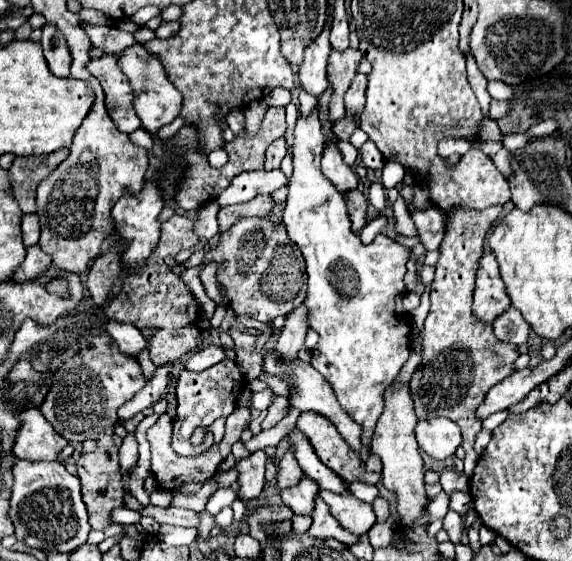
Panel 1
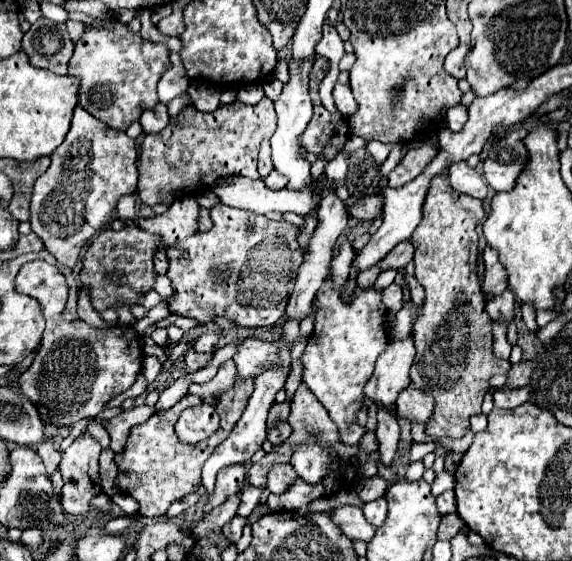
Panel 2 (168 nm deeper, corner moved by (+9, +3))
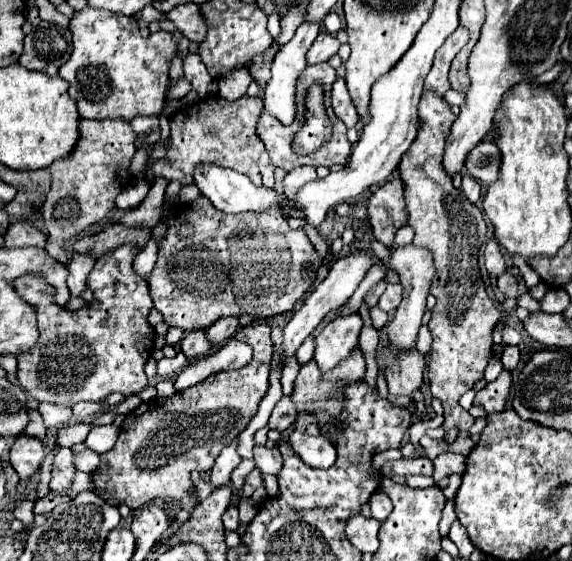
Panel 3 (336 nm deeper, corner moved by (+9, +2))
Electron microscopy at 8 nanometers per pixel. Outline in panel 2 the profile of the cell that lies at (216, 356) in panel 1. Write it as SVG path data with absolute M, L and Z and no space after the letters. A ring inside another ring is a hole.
M205 332L205 334L201 334L193 342L193 348L197 352L209 352L209 354L213 354L217 350L217 346L219 346L219 338L221 338L221 334L217 334L217 332Z

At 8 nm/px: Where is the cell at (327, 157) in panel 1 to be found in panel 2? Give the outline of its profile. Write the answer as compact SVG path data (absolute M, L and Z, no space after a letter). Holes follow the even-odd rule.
M323 192L323 200L321 200L321 206L319 206L319 212L317 212L317 228L309 240L309 246L307 246L307 256L299 268L299 274L295 278L295 290L289 298L289 304L287 304L287 312L285 312L285 318L289 316L299 316L299 320L303 320L309 312L311 312L311 302L317 294L317 290L321 288L321 284L325 282L325 278L329 276L329 262L333 260L333 250L335 250L335 244L337 244L337 238L341 236L341 232L345 230L347 226L347 210L345 210L345 204L335 196L335 192Z

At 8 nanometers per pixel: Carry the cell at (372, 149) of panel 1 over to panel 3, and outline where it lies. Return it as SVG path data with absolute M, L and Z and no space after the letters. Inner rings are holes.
M321 31L317 35L317 39L313 41L309 53L307 53L307 63L309 65L315 65L315 63L321 63L321 61L329 61L337 51L339 51L339 41L335 35L327 33L327 31Z

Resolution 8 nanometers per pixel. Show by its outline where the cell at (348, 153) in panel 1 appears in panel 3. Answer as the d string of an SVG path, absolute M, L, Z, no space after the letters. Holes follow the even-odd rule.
M311 165L295 167L295 169L291 169L291 173L285 175L285 179L283 179L283 191L285 191L287 197L293 197L299 187L303 187L307 181L313 181L313 179L317 179L315 167L311 167Z

